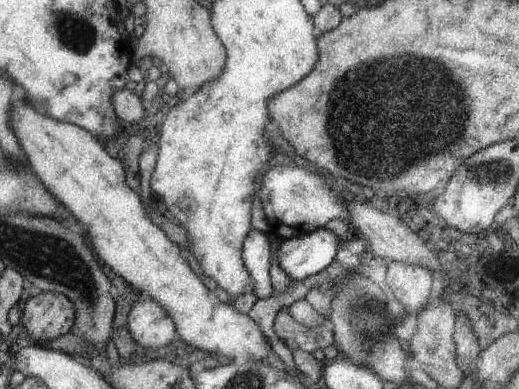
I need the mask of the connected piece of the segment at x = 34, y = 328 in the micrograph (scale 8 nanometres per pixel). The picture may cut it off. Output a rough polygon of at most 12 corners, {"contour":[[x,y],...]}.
{"contour":[[46,291],[26,299],[20,323],[30,343],[70,331],[72,301]]}

